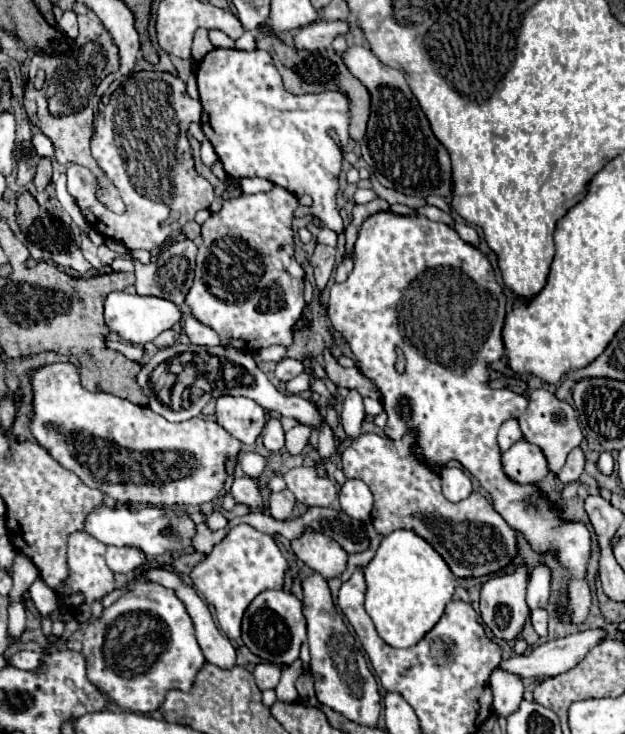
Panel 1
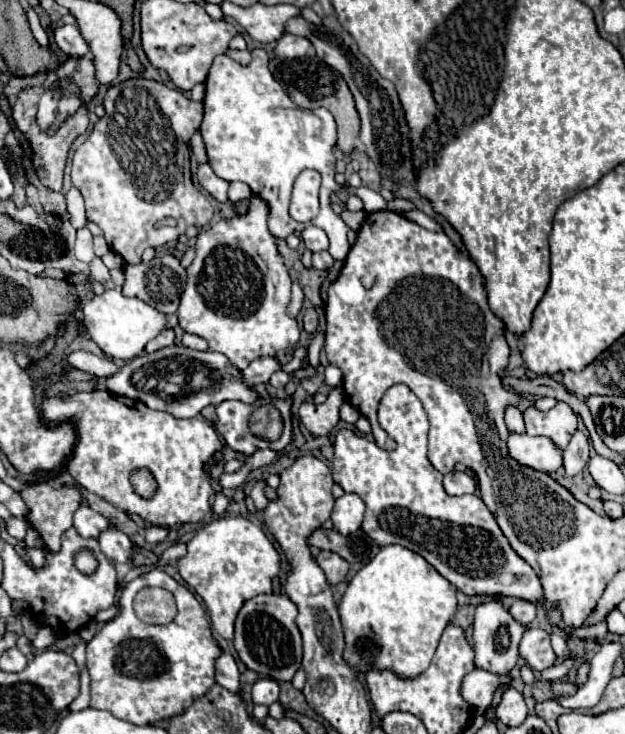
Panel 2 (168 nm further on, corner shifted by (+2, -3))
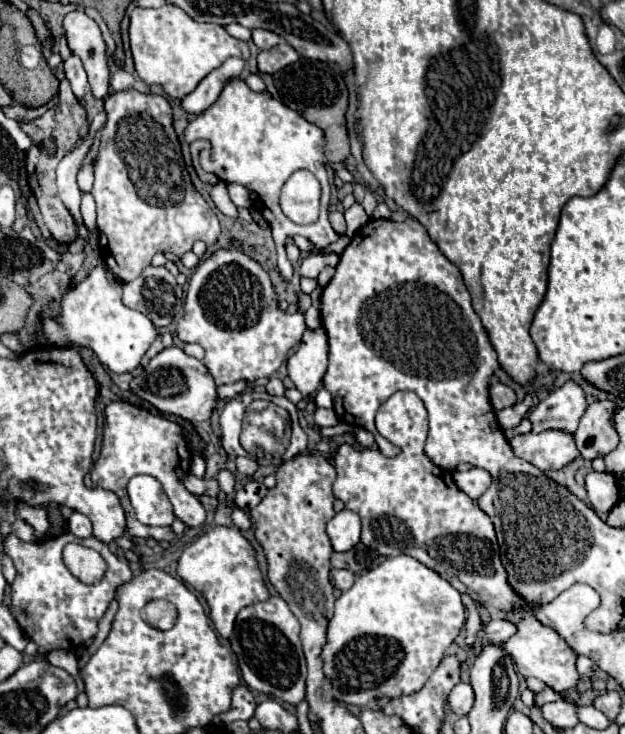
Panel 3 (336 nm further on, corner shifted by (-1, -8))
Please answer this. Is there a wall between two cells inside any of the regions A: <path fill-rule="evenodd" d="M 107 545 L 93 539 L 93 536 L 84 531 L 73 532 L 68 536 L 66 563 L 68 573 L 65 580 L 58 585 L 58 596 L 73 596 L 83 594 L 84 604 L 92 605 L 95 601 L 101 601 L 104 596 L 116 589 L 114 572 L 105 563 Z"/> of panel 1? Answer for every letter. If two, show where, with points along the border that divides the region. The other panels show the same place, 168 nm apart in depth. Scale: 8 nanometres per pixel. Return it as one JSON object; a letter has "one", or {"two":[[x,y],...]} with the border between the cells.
{"A":"one"}

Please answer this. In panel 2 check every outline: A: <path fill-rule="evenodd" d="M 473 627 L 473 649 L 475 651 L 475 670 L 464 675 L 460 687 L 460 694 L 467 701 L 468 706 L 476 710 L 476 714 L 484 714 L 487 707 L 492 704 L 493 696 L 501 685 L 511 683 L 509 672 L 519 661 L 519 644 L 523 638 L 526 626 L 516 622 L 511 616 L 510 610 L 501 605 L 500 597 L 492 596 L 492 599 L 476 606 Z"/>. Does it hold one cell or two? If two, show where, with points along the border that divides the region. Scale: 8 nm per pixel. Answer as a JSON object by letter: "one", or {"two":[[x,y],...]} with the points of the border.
{"A":{"two":[[476,668],[486,669],[501,676],[508,674]]}}

